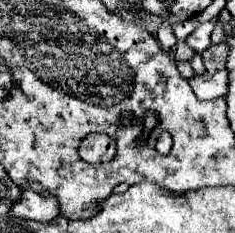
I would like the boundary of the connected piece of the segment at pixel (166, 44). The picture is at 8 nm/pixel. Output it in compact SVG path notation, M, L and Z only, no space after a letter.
M161 25L159 31L157 31L157 39L159 39L159 43L161 43L161 47L165 51L171 51L171 47L177 43L177 39L175 39L175 35L171 31L171 25Z

